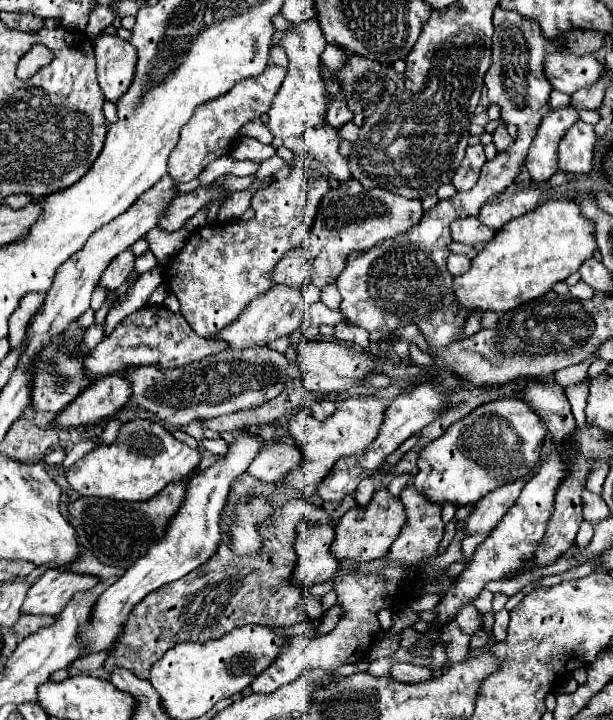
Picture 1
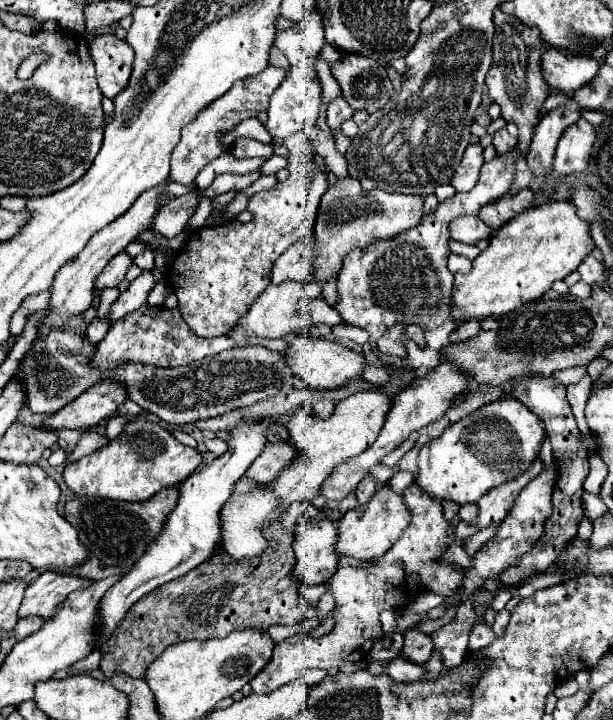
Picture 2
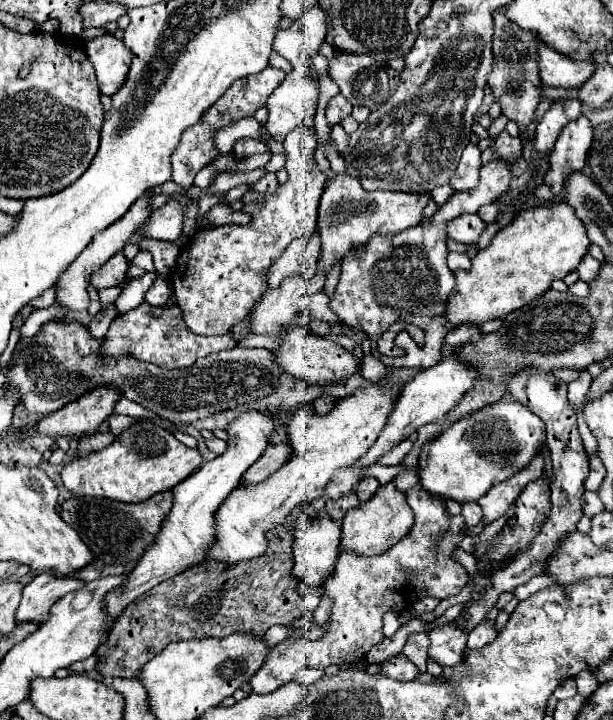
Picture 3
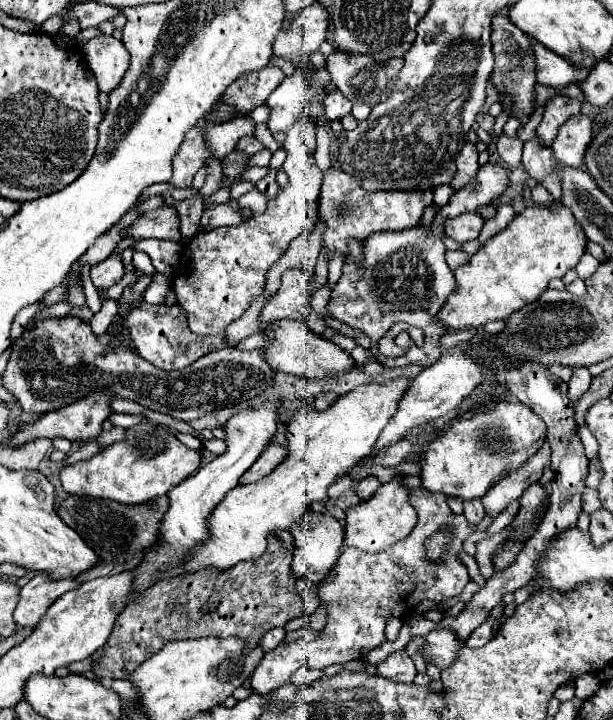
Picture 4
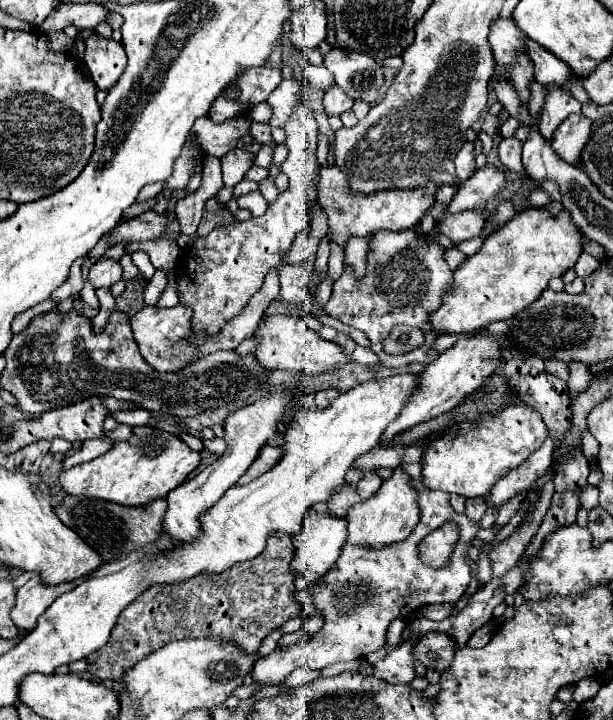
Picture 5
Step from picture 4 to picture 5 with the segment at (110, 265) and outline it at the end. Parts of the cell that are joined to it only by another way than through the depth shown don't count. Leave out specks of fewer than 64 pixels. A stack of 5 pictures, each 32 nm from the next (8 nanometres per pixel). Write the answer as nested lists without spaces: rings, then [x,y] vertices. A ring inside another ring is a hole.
[[[98,260],[88,268],[88,280],[94,288],[112,286],[122,278],[122,268],[114,260]]]

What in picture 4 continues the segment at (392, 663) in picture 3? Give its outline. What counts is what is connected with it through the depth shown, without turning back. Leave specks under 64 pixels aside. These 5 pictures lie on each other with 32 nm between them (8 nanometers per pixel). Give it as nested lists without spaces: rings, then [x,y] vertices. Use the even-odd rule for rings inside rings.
[[[402,648],[398,652],[392,652],[384,662],[380,662],[376,666],[376,674],[392,682],[412,682],[416,676],[416,668],[406,648]]]

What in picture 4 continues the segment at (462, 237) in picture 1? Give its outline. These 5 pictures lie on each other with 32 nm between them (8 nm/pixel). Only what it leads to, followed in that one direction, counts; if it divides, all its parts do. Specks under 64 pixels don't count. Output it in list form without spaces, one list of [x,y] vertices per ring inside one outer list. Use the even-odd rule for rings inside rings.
[[[466,212],[460,216],[448,218],[444,222],[444,232],[456,242],[468,242],[480,236],[482,226],[484,226],[484,218],[480,216],[480,212]]]

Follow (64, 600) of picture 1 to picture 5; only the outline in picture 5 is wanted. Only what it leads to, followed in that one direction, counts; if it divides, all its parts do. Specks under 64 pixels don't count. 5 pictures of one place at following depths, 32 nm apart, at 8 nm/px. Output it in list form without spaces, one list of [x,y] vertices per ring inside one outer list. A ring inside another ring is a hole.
[[[32,576],[24,586],[16,590],[16,602],[10,612],[12,622],[16,624],[18,630],[30,632],[36,626],[38,616],[42,616],[58,596],[72,590],[74,586],[76,584],[70,582],[58,586],[44,586],[38,576]]]

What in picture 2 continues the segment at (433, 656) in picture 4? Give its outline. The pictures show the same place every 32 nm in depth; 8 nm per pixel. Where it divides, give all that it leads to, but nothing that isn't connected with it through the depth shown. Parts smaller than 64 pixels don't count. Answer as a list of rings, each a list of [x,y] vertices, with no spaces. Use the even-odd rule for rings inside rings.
[[[466,600],[460,606],[462,606],[462,612],[458,612],[454,622],[450,622],[444,628],[430,634],[434,652],[442,658],[442,664],[446,668],[454,668],[454,666],[462,664],[468,656],[468,634],[474,626],[472,602]]]

